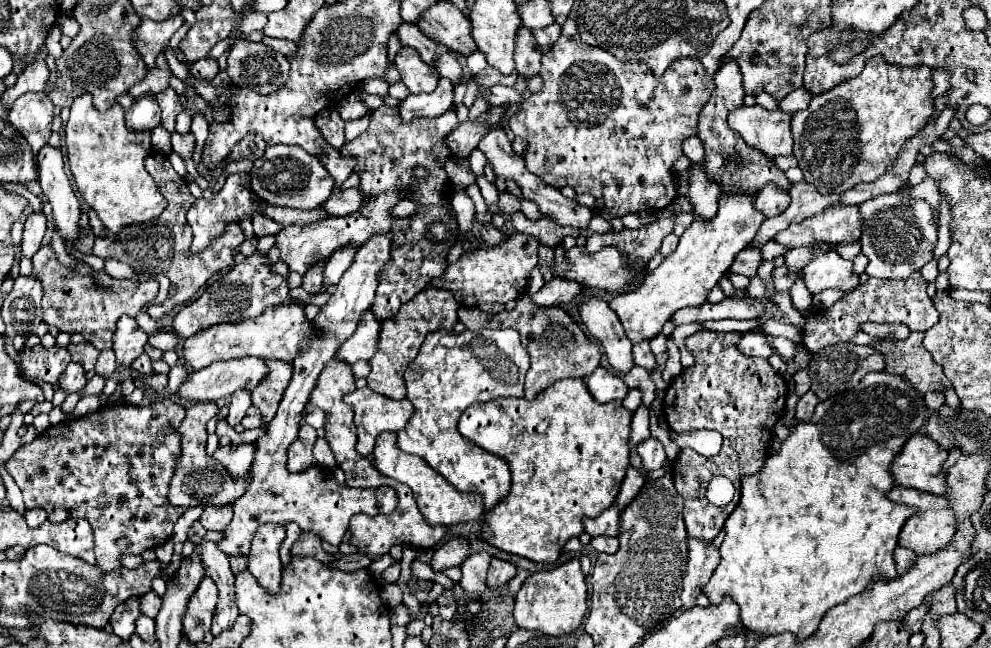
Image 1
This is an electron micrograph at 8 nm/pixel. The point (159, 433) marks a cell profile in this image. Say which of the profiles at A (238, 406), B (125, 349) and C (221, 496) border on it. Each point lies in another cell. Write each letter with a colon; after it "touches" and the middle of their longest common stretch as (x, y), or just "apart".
A: apart
B: apart
C: touches (175, 465)

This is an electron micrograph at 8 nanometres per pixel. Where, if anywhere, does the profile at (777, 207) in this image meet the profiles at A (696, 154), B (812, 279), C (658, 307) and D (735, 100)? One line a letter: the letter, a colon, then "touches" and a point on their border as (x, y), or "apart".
A: apart
B: apart
C: touches (758, 209)
D: touches (774, 184)

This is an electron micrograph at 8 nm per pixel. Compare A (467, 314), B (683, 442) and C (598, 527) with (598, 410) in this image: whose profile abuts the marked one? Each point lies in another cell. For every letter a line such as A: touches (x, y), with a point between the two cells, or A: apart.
A: touches (553, 384)
B: apart
C: touches (594, 516)

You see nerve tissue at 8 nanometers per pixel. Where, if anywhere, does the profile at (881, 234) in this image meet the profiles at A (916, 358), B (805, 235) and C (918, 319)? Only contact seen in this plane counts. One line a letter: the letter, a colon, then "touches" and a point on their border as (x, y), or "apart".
A: apart
B: touches (860, 222)
C: touches (894, 278)

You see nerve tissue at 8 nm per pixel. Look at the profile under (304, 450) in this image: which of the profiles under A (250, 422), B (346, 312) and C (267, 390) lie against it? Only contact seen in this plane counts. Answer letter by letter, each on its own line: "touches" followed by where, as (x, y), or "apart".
A: apart
B: touches (287, 454)
C: apart

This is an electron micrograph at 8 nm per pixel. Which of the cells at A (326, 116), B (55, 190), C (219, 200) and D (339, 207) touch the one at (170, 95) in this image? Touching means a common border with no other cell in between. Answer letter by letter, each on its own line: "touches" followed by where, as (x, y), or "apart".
A: apart
B: apart
C: apart
D: apart

